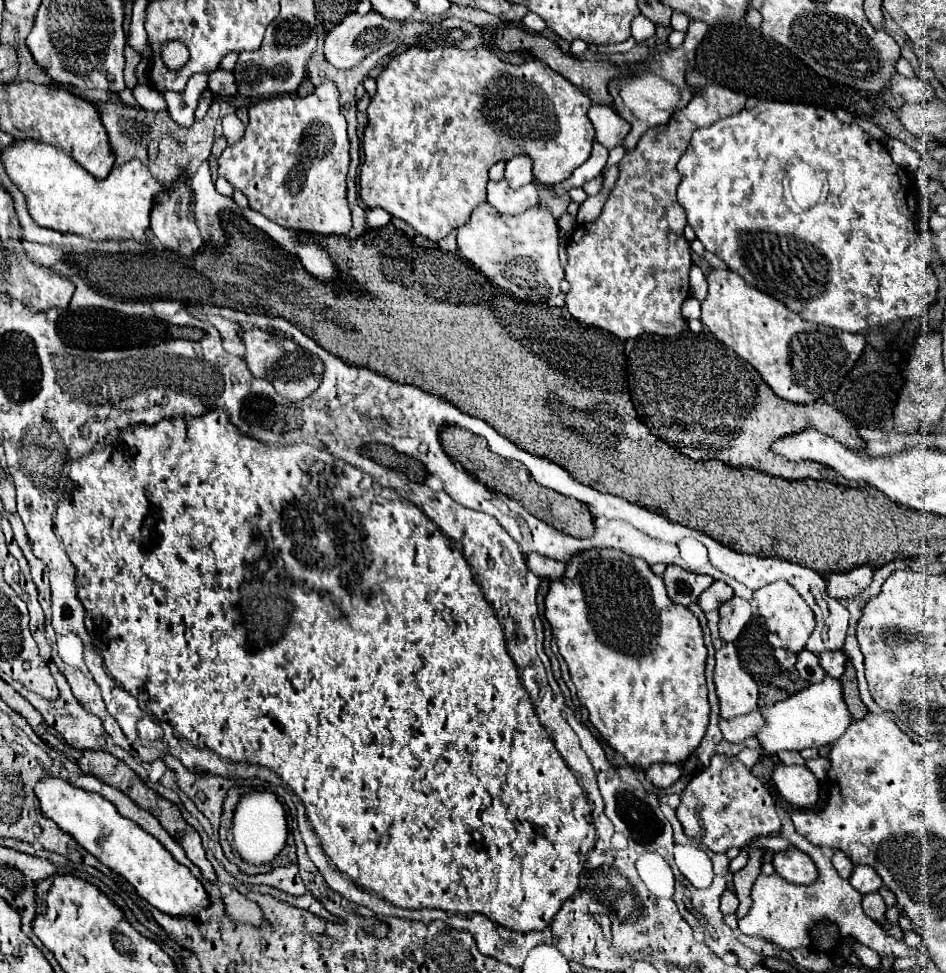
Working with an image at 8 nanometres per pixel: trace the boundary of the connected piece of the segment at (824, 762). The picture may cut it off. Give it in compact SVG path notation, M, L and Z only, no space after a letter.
M822 757L808 759L808 761L806 761L806 767L808 767L818 779L826 779L826 773L828 773L828 759L822 759Z

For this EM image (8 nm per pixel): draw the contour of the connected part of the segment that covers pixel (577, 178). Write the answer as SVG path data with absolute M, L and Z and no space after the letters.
M594 141L590 159L588 159L586 163L582 163L582 165L574 171L574 175L572 175L570 179L566 179L566 181L560 183L560 185L552 185L550 189L552 189L554 193L568 193L570 187L582 187L586 181L592 181L592 179L596 179L596 177L600 175L600 171L602 171L604 165L606 165L606 159L608 159L608 149L602 147L598 141Z

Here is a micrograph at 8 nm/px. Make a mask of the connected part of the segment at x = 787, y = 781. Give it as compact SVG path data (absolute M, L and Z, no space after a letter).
M778 767L772 773L778 793L796 807L810 807L818 801L818 779L804 767Z

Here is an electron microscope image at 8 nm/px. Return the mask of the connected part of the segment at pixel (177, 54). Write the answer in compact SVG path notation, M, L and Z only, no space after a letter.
M166 41L160 45L160 55L162 55L162 61L168 69L176 71L176 69L182 69L190 55L188 55L188 49L182 41Z

